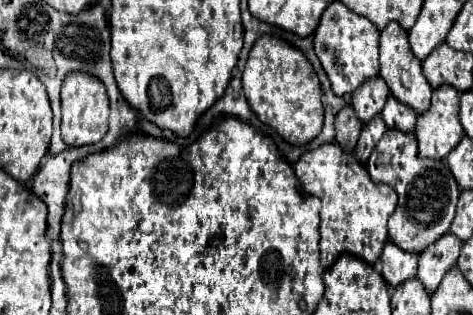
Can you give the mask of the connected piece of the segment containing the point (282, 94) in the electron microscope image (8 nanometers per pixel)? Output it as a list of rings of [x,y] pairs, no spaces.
[[[263,34],[249,52],[243,70],[243,92],[257,118],[275,128],[289,144],[307,144],[323,128],[323,90],[307,56],[273,34]]]

